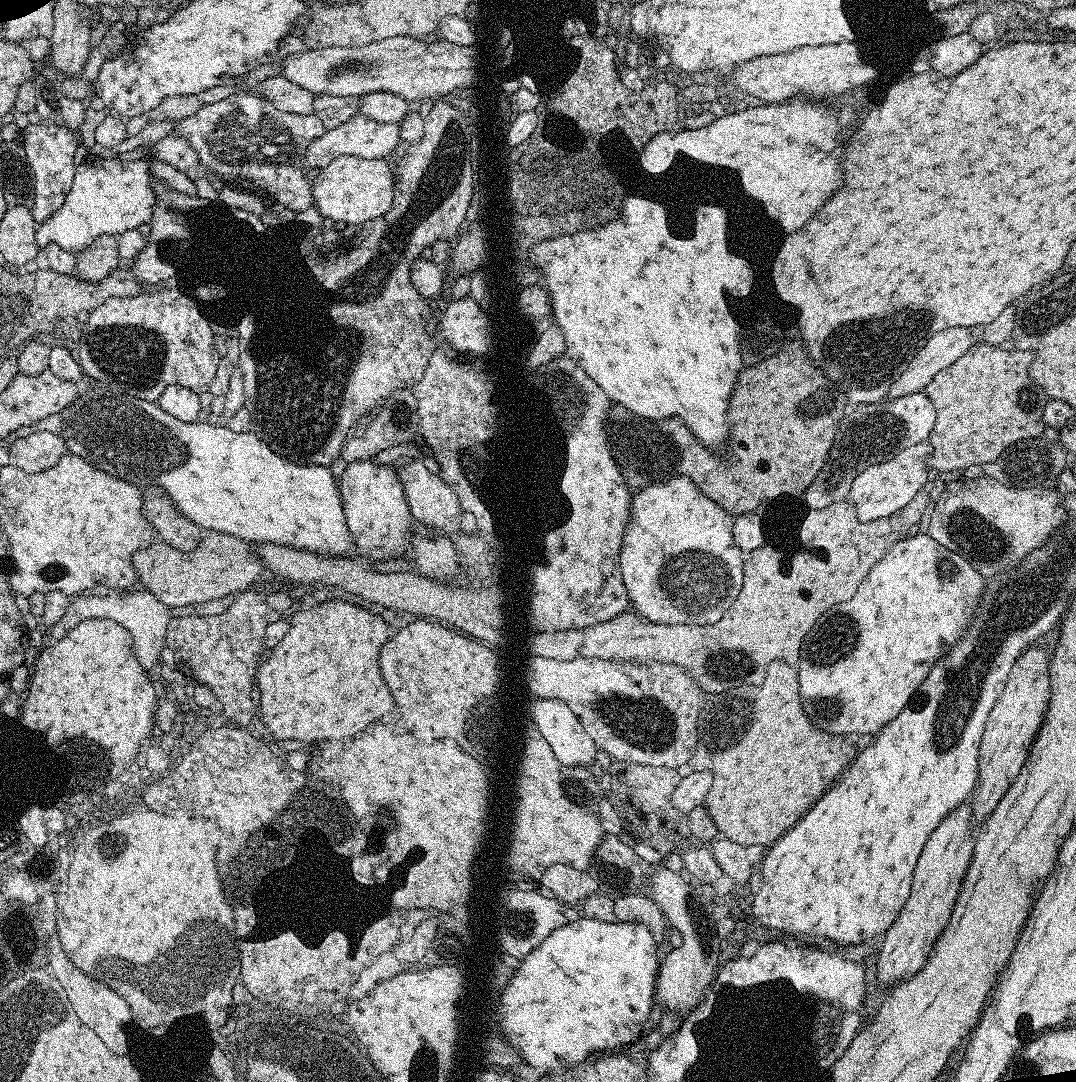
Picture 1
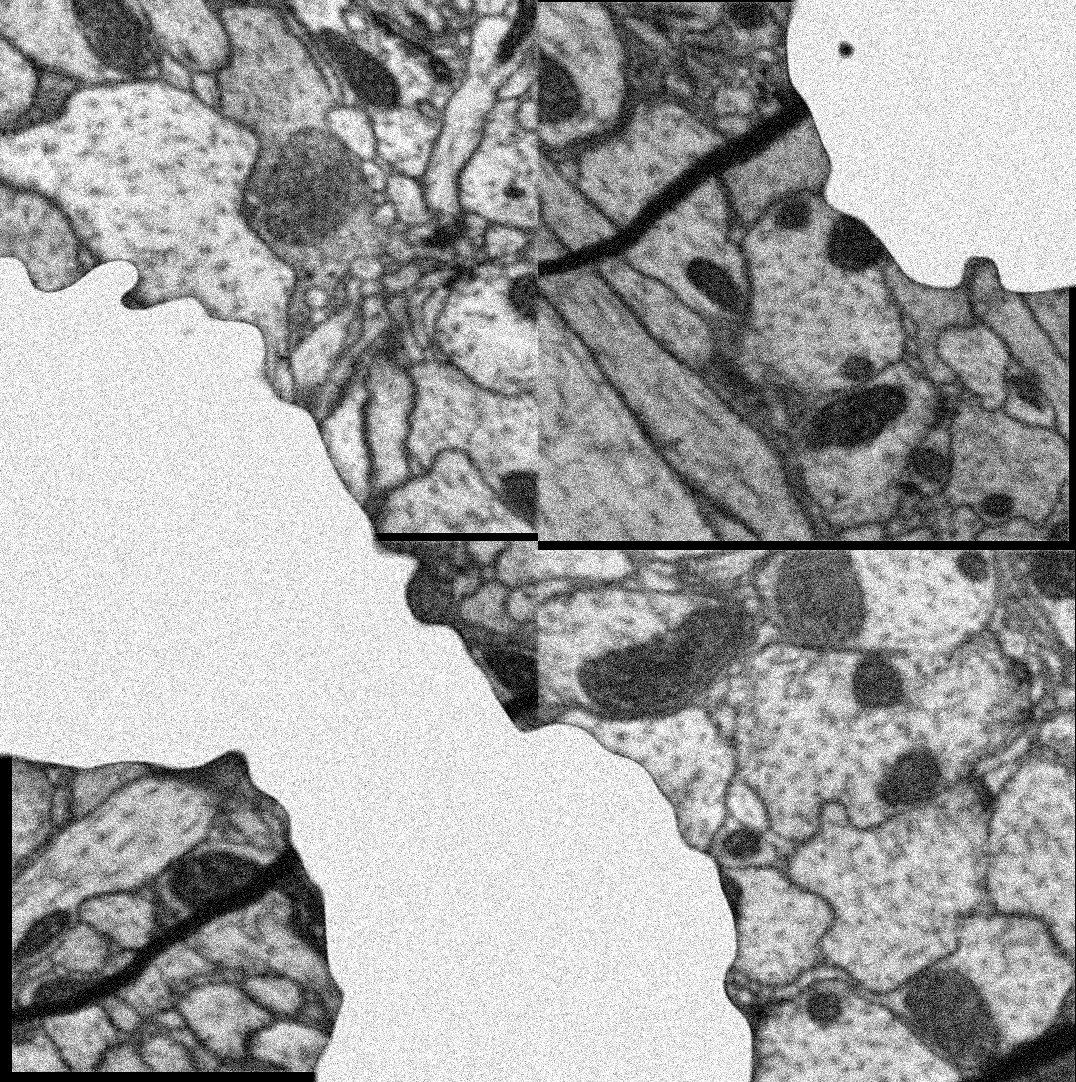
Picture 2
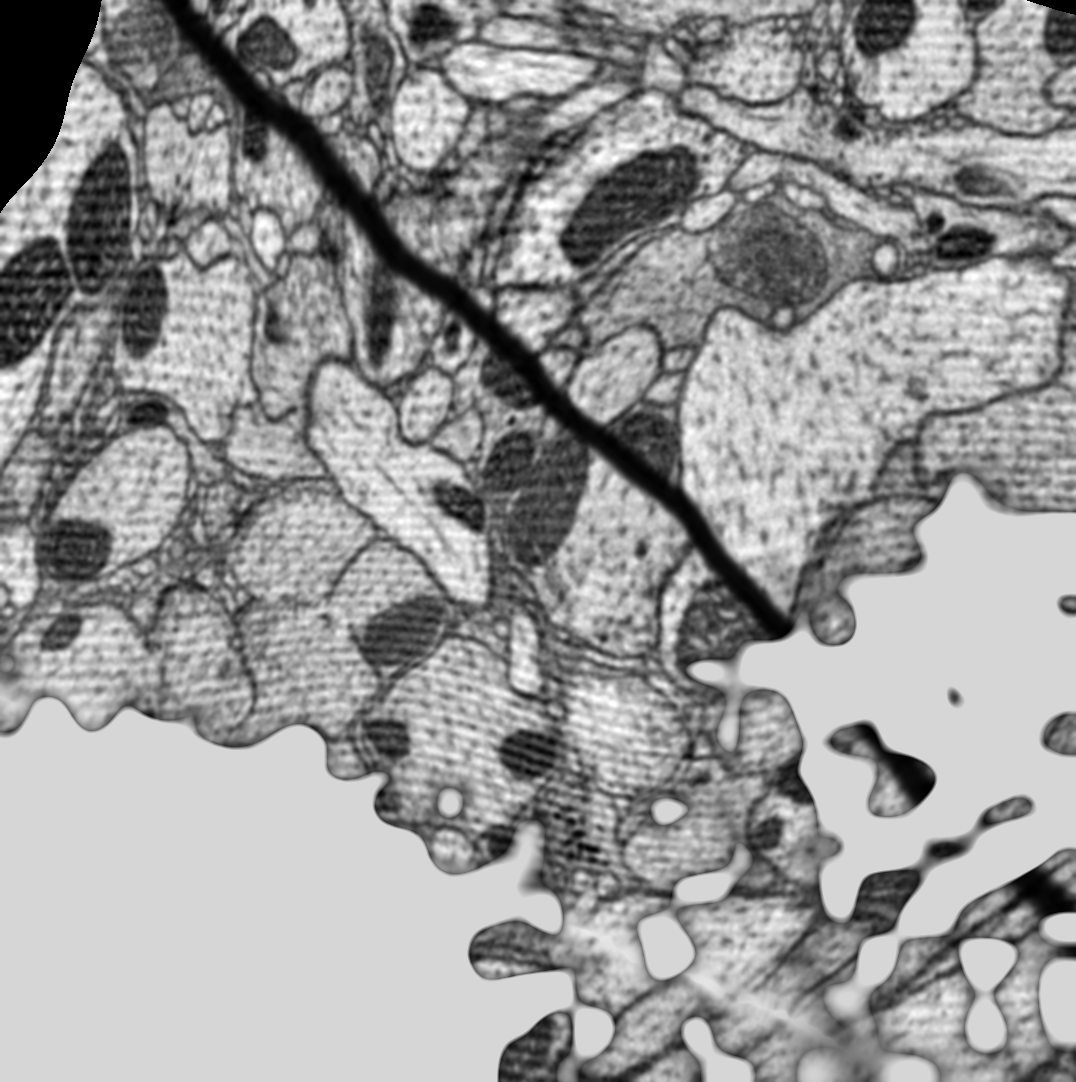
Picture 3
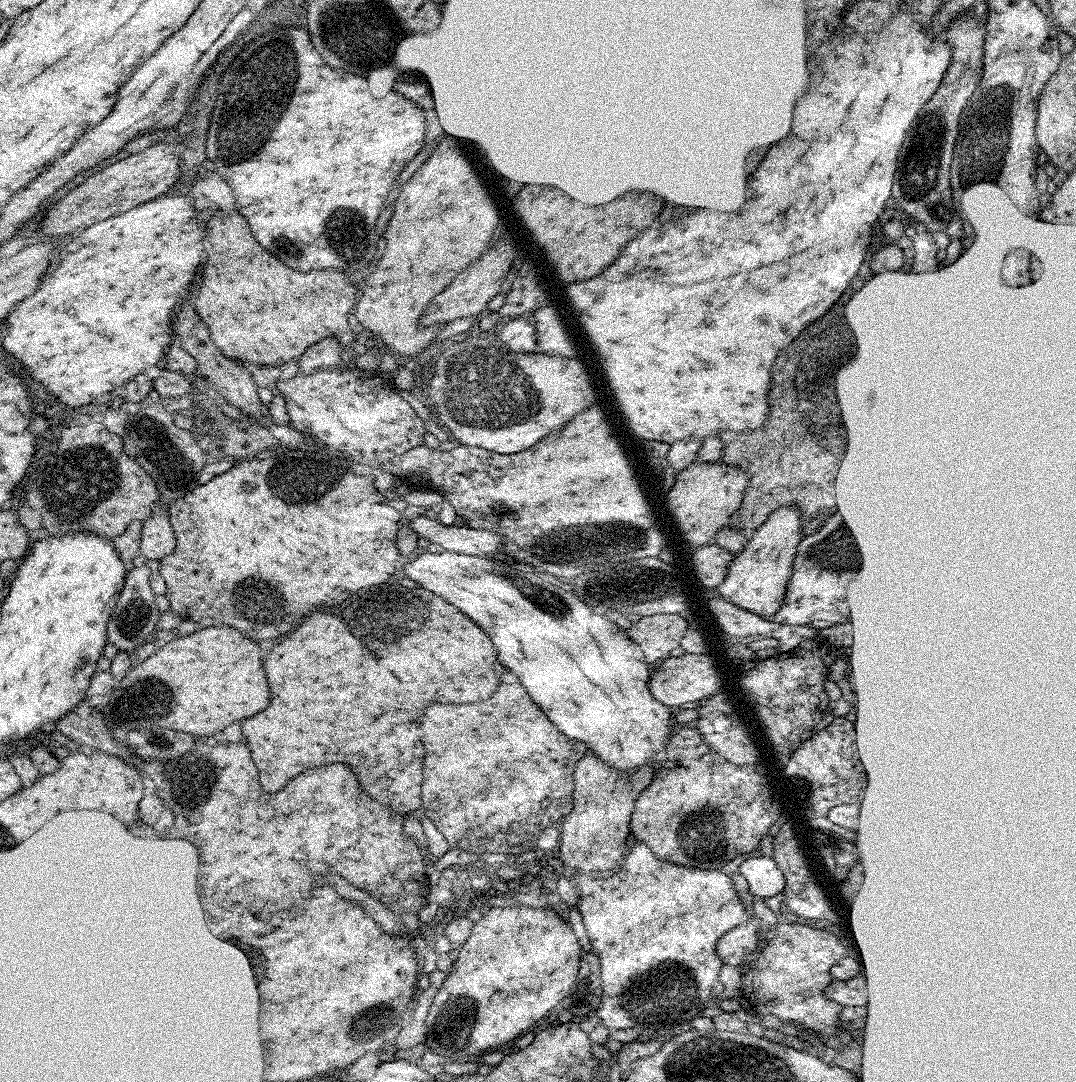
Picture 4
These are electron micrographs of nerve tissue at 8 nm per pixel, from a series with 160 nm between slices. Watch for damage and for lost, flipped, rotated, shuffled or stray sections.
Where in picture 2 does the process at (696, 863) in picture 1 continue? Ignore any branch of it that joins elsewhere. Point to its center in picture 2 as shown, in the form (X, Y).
(740, 100)

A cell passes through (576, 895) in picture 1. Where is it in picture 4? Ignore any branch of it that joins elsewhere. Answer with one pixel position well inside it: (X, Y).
(159, 538)

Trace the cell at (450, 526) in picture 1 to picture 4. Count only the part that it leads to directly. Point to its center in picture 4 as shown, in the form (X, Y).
(658, 634)

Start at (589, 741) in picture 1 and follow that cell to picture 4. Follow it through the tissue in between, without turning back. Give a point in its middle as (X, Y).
(459, 540)

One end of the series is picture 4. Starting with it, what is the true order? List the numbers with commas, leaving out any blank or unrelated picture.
4, 3, 2, 1

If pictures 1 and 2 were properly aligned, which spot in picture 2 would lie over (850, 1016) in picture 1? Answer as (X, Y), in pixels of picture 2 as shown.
(540, 150)

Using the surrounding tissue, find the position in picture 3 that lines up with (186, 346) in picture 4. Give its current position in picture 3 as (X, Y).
(632, 891)

